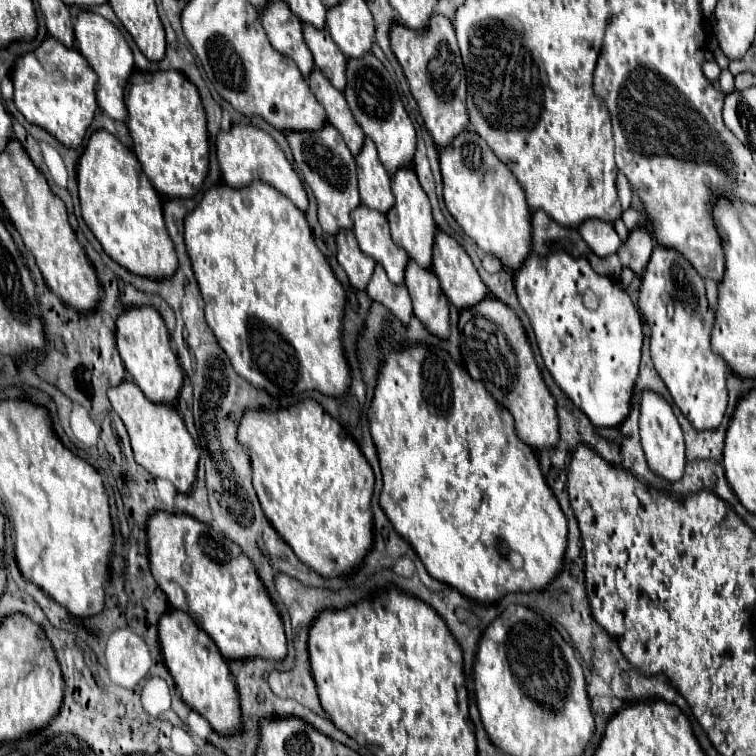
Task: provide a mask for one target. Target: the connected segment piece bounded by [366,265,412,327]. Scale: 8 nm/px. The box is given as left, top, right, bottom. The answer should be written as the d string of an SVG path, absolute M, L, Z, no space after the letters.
M376 265L374 275L366 287L366 293L372 301L384 305L400 323L402 327L408 327L408 321L412 317L412 301L404 285L392 285L380 265Z

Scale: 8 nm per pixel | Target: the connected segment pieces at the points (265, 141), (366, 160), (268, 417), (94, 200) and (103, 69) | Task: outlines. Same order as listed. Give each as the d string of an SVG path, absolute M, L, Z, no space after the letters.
M234 125L230 131L226 133L222 131L218 135L216 145L218 145L218 163L226 185L232 185L236 189L246 189L252 181L260 179L282 191L286 197L290 197L298 209L302 209L304 213L308 211L308 195L298 173L294 171L294 167L288 163L282 149L278 147L278 143L268 133L264 133L254 125Z
M366 139L360 155L356 157L356 167L362 203L366 207L386 213L390 205L394 205L390 175L386 173L386 169L382 169L382 163L378 161L378 153L370 139Z
M306 399L290 409L274 409L274 411L250 411L246 413L246 417L242 417L240 427L238 427L238 441L242 441L242 445L246 445L250 449L250 461L252 461L252 485L254 491L260 499L260 505L266 513L266 517L270 519L270 523L276 527L276 531L280 533L280 537L292 547L292 551L296 553L296 557L310 567L312 571L316 571L322 577L348 577L356 567L360 567L360 563L364 561L366 553L372 547L372 509L370 509L370 499L372 499L372 489L374 489L374 473L372 467L368 465L366 457L362 455L360 447L356 445L356 441L346 435L346 431L342 429L342 425L330 417L320 403L316 403L314 399Z
M108 131L92 133L78 161L78 187L82 217L112 261L148 279L174 275L178 259L164 225L162 199L150 185L134 153Z
M80 13L76 19L76 47L86 57L94 73L98 75L98 105L100 109L112 117L114 121L126 121L126 103L124 103L124 89L128 83L128 77L134 71L134 57L132 49L126 43L124 35L104 17L96 13Z

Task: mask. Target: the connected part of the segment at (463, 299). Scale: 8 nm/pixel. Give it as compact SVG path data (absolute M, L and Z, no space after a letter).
M438 231L434 239L432 269L444 295L458 309L470 309L488 297L488 289L482 285L472 259L444 231Z

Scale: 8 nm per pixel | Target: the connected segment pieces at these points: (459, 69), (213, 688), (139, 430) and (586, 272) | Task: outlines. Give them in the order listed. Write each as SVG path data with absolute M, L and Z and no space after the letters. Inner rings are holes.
M434 15L424 31L412 31L396 23L390 31L390 45L404 69L410 93L418 103L420 115L434 143L438 143L440 147L450 145L450 141L468 125L466 77L452 21L442 15Z
M170 609L166 617L158 623L158 635L162 641L162 653L170 675L174 677L176 687L182 693L182 699L202 717L208 719L212 729L222 735L234 735L242 729L242 711L240 697L230 673L226 659L218 653L216 643L200 629L188 613Z
M132 381L110 387L108 399L128 429L136 463L140 463L152 477L162 477L170 481L178 489L178 493L188 493L196 479L198 449L178 411L170 405L156 405L148 401L140 387Z
M554 253L550 257L530 255L522 269L516 273L516 295L526 311L530 325L536 333L536 341L544 359L546 369L552 373L560 389L582 409L592 425L596 427L620 427L630 413L630 399L638 377L640 353L642 353L642 321L640 313L630 301L628 293L612 277L594 273L588 259L574 259L568 253ZM592 291L598 297L598 307L590 309L584 305L584 293Z

